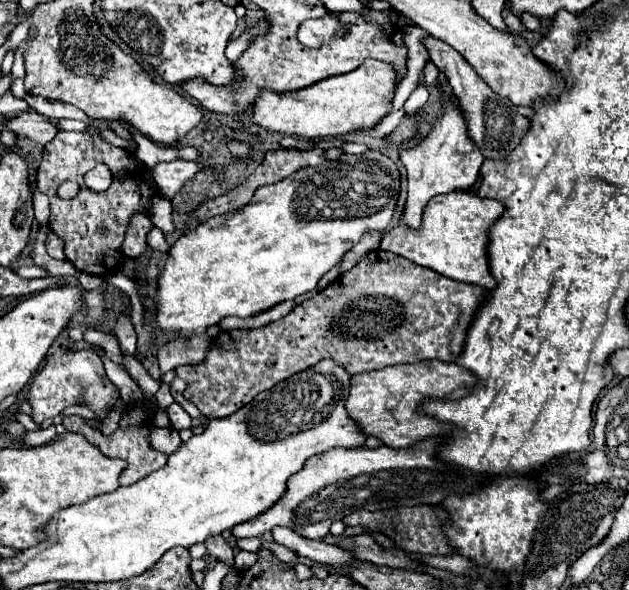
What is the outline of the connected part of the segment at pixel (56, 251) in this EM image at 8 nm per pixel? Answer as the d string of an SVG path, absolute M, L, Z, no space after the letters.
M49 233L49 235L47 235L47 253L49 253L53 259L67 261L67 259L65 259L65 241L63 241L61 237L57 237L55 233Z

